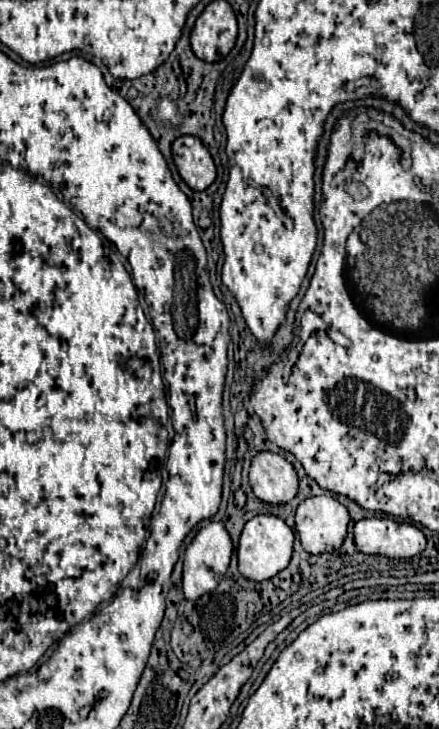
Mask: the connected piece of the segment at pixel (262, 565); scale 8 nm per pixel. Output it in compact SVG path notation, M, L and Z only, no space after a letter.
M256 515L244 525L244 531L240 535L238 543L238 571L252 581L266 581L280 573L292 555L292 543L294 543L294 533L292 529L274 515Z

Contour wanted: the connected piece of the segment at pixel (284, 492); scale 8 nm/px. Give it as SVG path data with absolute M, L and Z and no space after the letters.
M262 451L252 459L250 485L254 495L264 503L290 503L298 493L298 475L282 455Z

